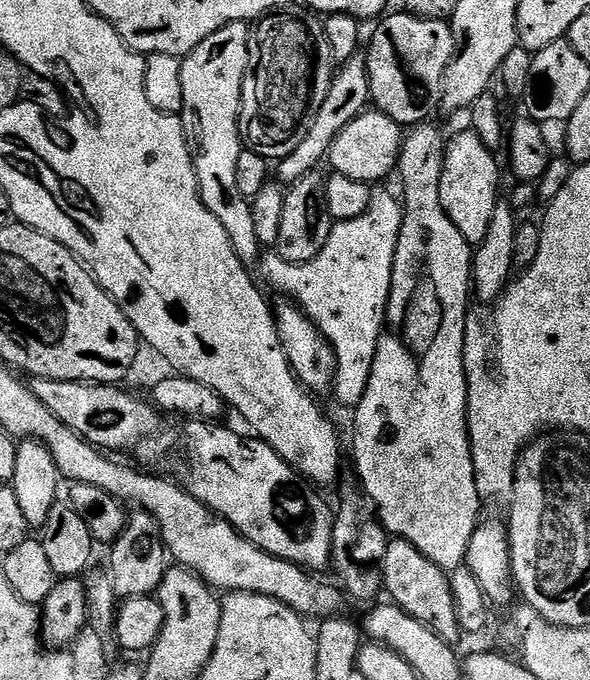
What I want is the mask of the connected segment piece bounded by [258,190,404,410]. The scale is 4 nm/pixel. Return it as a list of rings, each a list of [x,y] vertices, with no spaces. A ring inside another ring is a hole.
[[[373,191],[370,206],[358,218],[335,221],[330,230],[330,238],[326,238],[326,246],[310,262],[295,264],[286,262],[279,251],[268,250],[261,255],[258,269],[264,275],[263,283],[281,292],[281,297],[295,303],[303,310],[308,319],[313,320],[318,330],[328,340],[328,345],[336,355],[336,378],[334,393],[340,404],[345,404],[348,410],[355,409],[362,394],[366,394],[366,386],[370,378],[370,370],[374,366],[374,354],[378,350],[380,334],[386,327],[388,318],[388,299],[392,285],[392,271],[394,270],[394,254],[398,246],[398,234],[402,230],[404,209],[401,201],[396,200],[388,192]]]

